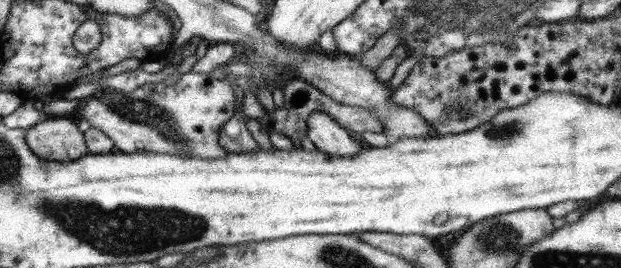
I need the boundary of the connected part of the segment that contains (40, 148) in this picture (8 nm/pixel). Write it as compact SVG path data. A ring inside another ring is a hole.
M45 117L27 129L25 141L35 157L53 163L71 163L85 157L87 141L65 117Z

